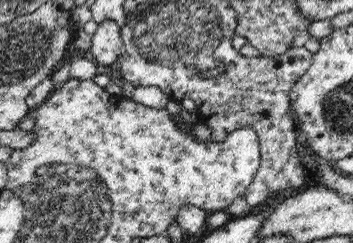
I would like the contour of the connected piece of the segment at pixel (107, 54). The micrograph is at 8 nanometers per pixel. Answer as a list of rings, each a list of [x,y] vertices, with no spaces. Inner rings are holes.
[[[105,21],[100,23],[97,32],[93,34],[89,54],[95,56],[95,61],[101,68],[109,68],[124,50],[121,30],[122,23]]]

